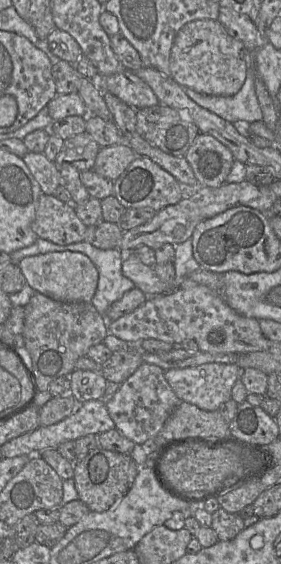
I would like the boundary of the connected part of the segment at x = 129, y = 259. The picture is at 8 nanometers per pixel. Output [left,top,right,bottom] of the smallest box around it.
[122,251,167,296]

